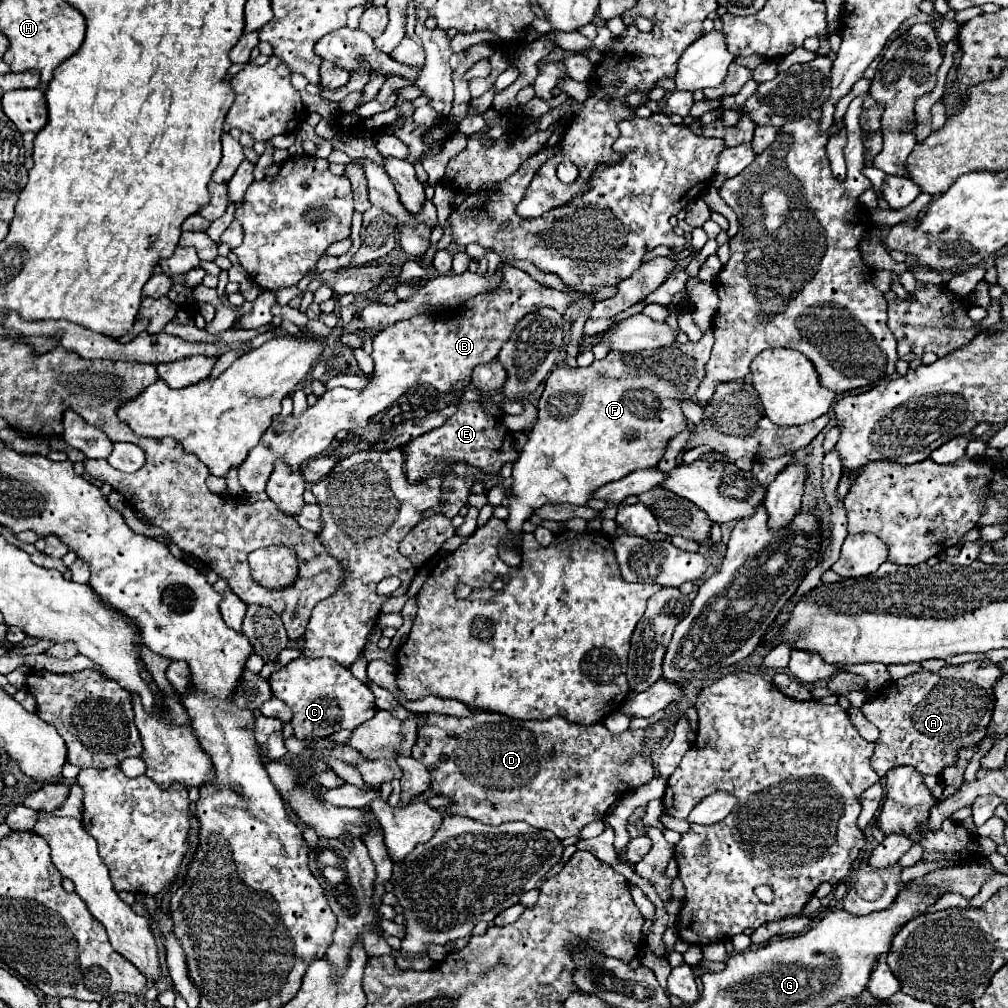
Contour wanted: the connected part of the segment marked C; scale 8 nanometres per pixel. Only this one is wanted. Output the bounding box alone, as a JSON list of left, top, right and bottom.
[270,657,376,739]

